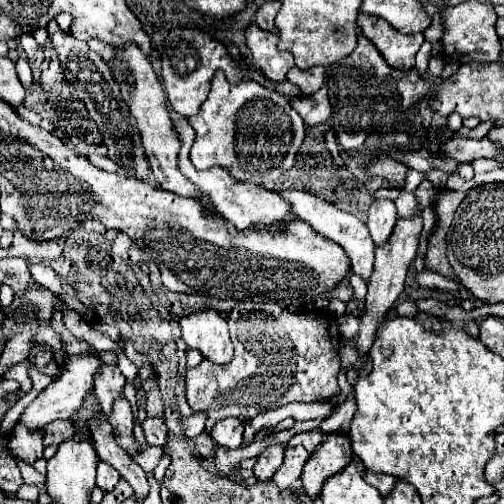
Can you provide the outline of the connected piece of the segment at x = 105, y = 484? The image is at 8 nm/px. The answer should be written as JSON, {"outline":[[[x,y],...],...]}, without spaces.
{"outline":[[[98,462],[98,474],[96,474],[96,486],[102,492],[112,492],[114,486],[118,484],[120,474],[118,470],[114,470],[112,466],[108,466],[106,462]]]}

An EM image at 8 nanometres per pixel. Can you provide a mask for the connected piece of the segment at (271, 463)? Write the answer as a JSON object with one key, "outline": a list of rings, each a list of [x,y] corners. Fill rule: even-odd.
{"outline":[[[270,446],[258,456],[258,462],[254,466],[254,478],[258,482],[268,482],[272,474],[280,468],[280,462],[284,458],[284,446]]]}

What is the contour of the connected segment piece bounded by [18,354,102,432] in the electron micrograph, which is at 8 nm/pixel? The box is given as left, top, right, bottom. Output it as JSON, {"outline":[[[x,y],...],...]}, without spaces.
{"outline":[[[88,354],[70,356],[68,364],[66,364],[64,370],[62,370],[60,380],[48,384],[48,386],[34,398],[34,402],[20,414],[18,422],[24,424],[30,432],[34,432],[34,430],[44,428],[48,422],[54,422],[54,420],[68,420],[68,418],[82,406],[86,392],[92,390],[92,386],[94,386],[94,372],[96,372],[100,366],[102,366],[102,362],[100,362],[96,356],[88,356]]]}

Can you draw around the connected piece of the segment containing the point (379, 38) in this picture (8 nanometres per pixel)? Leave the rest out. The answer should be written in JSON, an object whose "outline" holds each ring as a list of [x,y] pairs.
{"outline":[[[360,14],[358,18],[362,34],[376,46],[388,66],[396,70],[412,70],[416,52],[424,42],[424,34],[402,34],[392,28],[384,18]]]}

